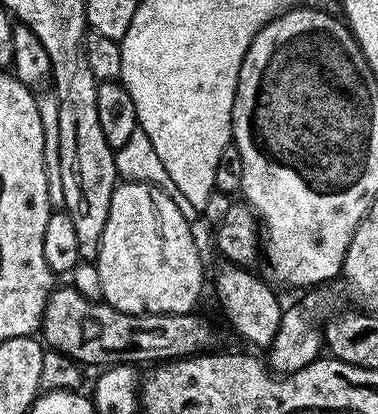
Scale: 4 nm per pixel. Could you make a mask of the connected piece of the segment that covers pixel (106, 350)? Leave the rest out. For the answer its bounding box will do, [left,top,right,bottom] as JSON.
[41,286,215,366]

